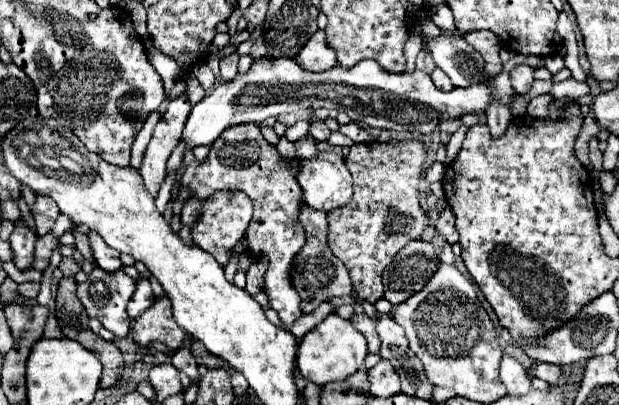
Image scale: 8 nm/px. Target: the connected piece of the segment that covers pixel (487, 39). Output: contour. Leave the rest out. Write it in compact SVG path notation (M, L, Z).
M469 31L463 33L463 39L473 45L487 61L487 75L497 75L497 71L501 71L501 59L499 59L499 51L501 51L501 41L497 39L497 35L493 35L491 31Z

